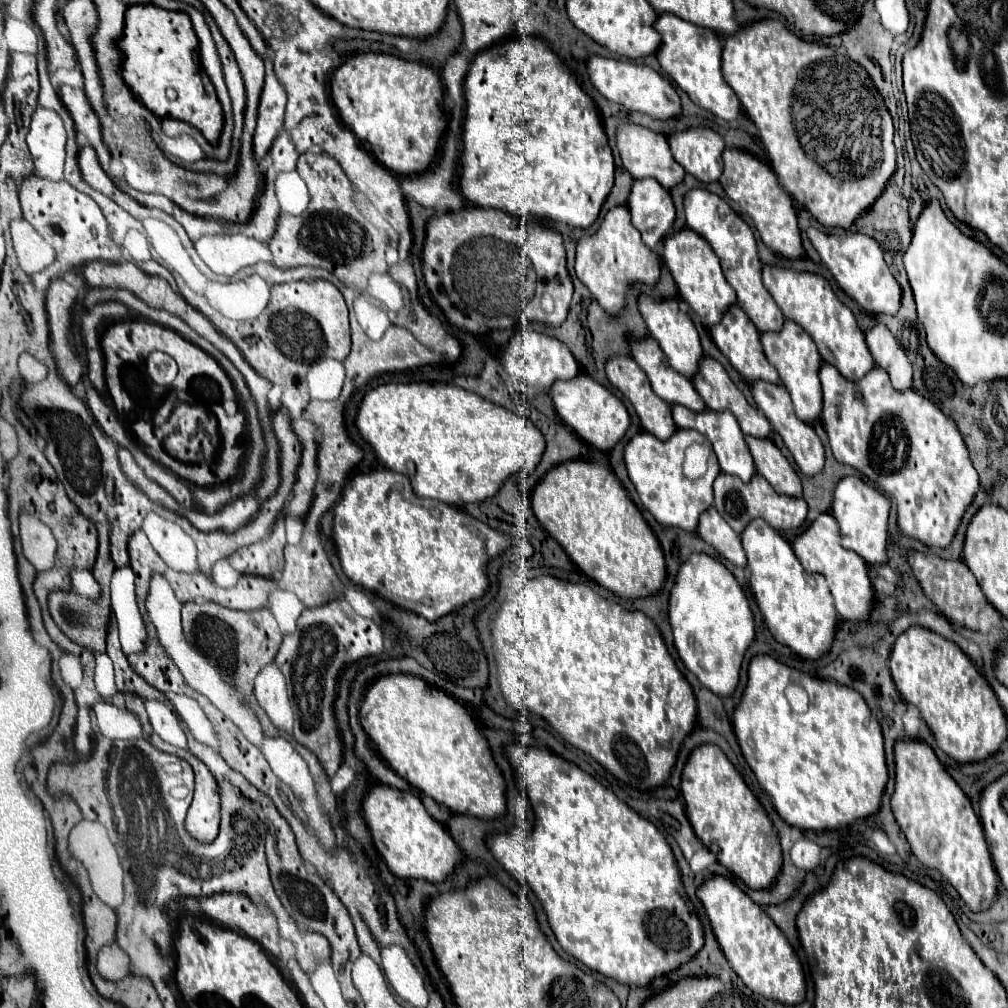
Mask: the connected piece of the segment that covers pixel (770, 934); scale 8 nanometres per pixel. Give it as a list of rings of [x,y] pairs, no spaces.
[[[713,876],[697,888],[697,898],[701,900],[701,904],[707,912],[713,934],[715,934],[729,966],[743,980],[743,984],[747,988],[751,988],[753,992],[757,992],[757,994],[761,994],[769,1000],[777,1000],[777,1002],[783,1002],[783,1004],[801,1004],[805,1000],[805,976],[803,976],[803,968],[801,968],[799,958],[795,956],[795,952],[789,946],[783,932],[775,926],[775,922],[739,886],[731,884],[723,876]]]

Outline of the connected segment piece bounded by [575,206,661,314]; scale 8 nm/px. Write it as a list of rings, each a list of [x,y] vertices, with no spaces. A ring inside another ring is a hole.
[[[627,206],[611,208],[603,218],[601,230],[589,238],[581,238],[577,244],[577,276],[609,314],[619,314],[625,304],[627,286],[631,282],[655,284],[659,280],[659,268],[661,264],[657,254],[643,244],[639,230],[631,224]]]

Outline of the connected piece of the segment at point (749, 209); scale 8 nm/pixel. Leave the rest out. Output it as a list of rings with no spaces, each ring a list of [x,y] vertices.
[[[727,148],[723,152],[723,162],[725,170],[719,178],[725,194],[739,204],[739,208],[753,220],[761,240],[775,252],[787,258],[799,258],[803,256],[803,246],[801,246],[801,236],[797,228],[797,216],[795,216],[795,206],[793,198],[787,196],[773,174],[769,166],[765,166],[761,160],[757,160],[753,154],[737,148]]]

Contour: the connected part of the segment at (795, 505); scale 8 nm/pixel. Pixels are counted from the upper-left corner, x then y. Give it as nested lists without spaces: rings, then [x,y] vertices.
[[[721,472],[713,484],[713,490],[715,490],[715,500],[713,500],[715,510],[723,516],[723,520],[737,534],[741,534],[743,528],[753,518],[763,518],[775,530],[789,530],[789,528],[799,528],[807,516],[807,502],[803,498],[793,498],[793,496],[787,498],[787,496],[775,494],[775,490],[771,490],[769,482],[759,474],[755,474],[747,484],[743,484],[741,480]]]

